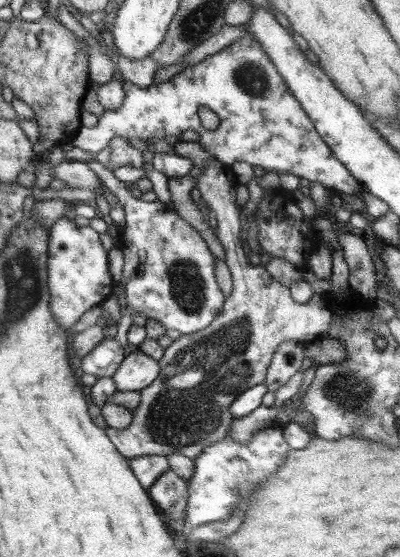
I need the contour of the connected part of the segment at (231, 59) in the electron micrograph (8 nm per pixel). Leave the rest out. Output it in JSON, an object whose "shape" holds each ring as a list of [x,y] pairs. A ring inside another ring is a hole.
{"shape":[[[244,35],[224,49],[206,56],[200,63],[186,66],[178,74],[148,87],[139,88],[126,80],[121,81],[124,99],[116,111],[104,110],[97,118],[94,127],[80,126],[76,135],[68,143],[69,147],[78,147],[96,155],[108,145],[113,137],[127,137],[127,139],[140,139],[143,142],[156,137],[164,139],[170,146],[178,141],[182,131],[190,129],[199,135],[200,147],[213,155],[220,165],[230,167],[234,161],[244,161],[250,166],[261,167],[264,172],[278,174],[292,174],[299,178],[304,177],[310,182],[318,182],[332,192],[356,195],[364,198],[366,191],[348,174],[348,171],[332,155],[328,146],[315,132],[314,126],[306,117],[300,104],[292,97],[281,75],[275,70],[275,65],[264,53],[262,46],[252,36]],[[204,105],[218,116],[219,124],[214,130],[203,129],[198,120],[198,107]]]}

